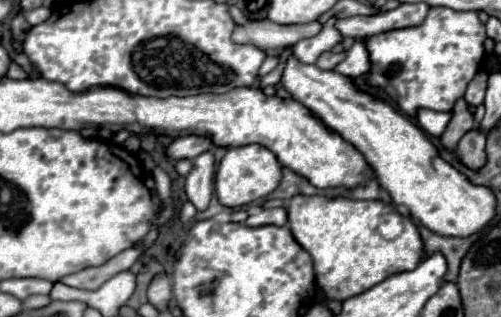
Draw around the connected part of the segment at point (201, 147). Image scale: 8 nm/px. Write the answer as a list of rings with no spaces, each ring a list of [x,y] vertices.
[[[187,135],[187,137],[179,137],[175,139],[169,147],[167,147],[167,157],[173,161],[179,159],[195,159],[199,157],[199,153],[205,151],[213,151],[215,143],[209,137],[199,137],[199,135]]]

